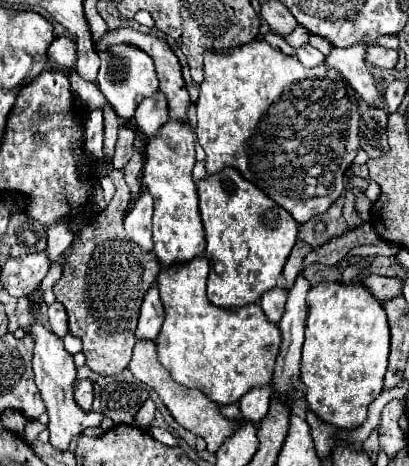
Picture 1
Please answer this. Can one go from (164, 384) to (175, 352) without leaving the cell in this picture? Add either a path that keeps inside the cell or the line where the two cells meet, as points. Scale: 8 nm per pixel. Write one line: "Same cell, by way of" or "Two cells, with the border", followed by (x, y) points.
Two cells, with the border (155, 341), (158, 346), (160, 363), (170, 372), (172, 379), (175, 379), (180, 385), (184, 385), (188, 389), (201, 391), (210, 401), (220, 406)

